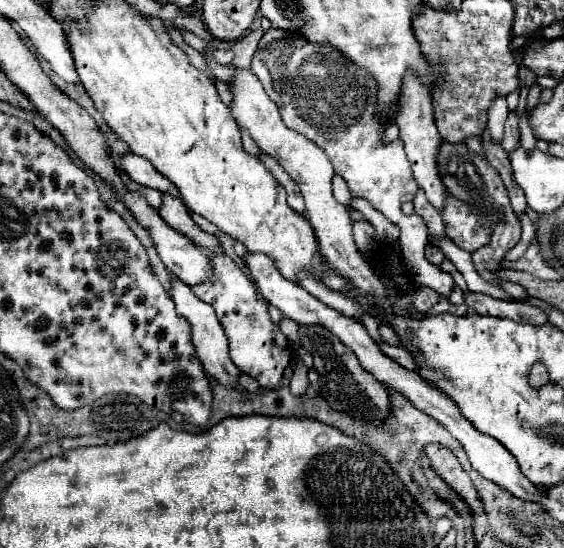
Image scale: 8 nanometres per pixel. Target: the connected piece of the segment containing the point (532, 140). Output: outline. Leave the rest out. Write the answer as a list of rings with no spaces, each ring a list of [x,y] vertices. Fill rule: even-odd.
[[[519,108],[519,132],[521,132],[521,146],[525,148],[525,150],[531,150],[531,148],[535,148],[535,144],[537,144],[537,138],[535,138],[535,134],[531,132],[531,126],[529,126],[529,122],[527,122],[527,114],[525,114],[525,110],[521,110]]]

